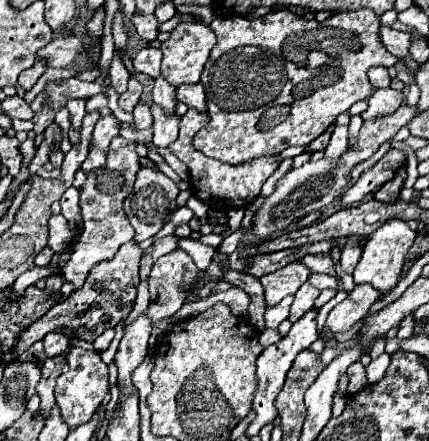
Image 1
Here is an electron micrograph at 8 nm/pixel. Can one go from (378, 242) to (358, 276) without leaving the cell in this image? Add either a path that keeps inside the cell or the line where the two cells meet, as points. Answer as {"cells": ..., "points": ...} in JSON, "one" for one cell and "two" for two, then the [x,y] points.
{"cells":"one","points":[[374,266]]}

